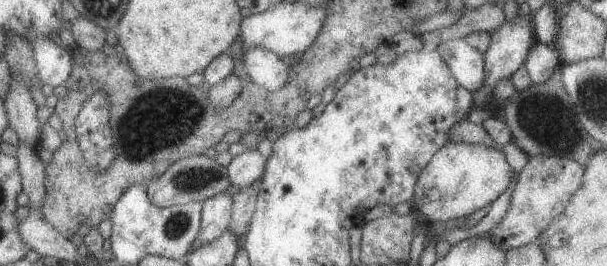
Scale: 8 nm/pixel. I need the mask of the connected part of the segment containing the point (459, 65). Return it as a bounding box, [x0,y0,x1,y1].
[438,39,487,93]

